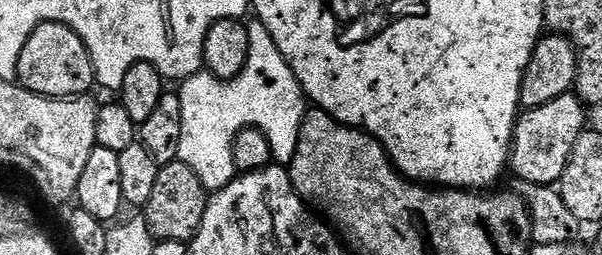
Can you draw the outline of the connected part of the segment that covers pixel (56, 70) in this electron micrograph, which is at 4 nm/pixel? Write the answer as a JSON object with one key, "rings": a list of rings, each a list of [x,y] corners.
{"rings":[[[43,22],[25,40],[21,56],[17,60],[17,82],[31,94],[40,94],[46,98],[68,98],[86,94],[96,85],[93,60],[89,48],[63,22]]]}

